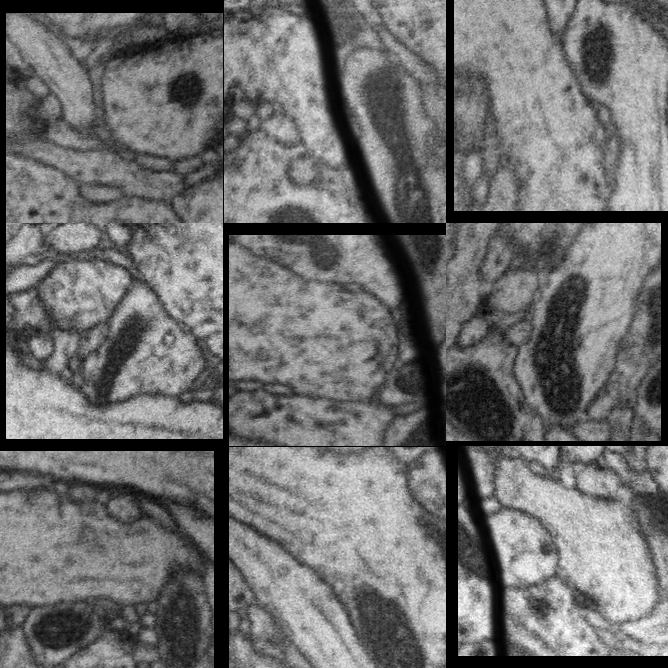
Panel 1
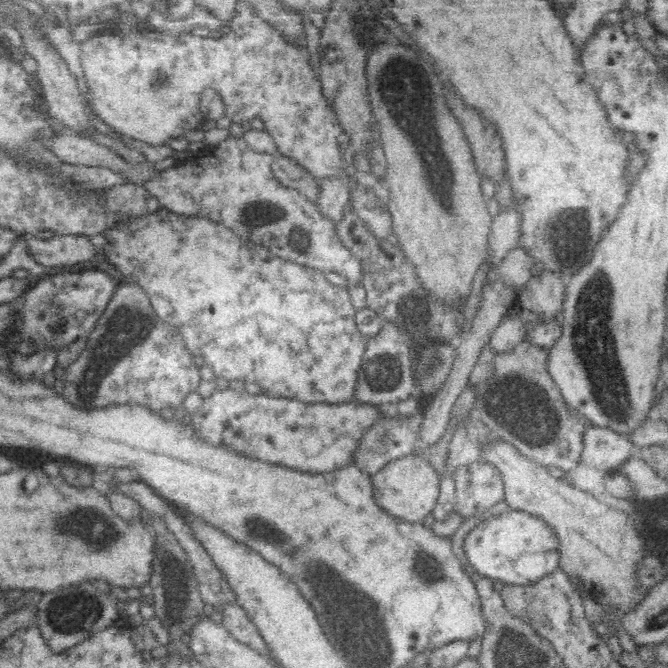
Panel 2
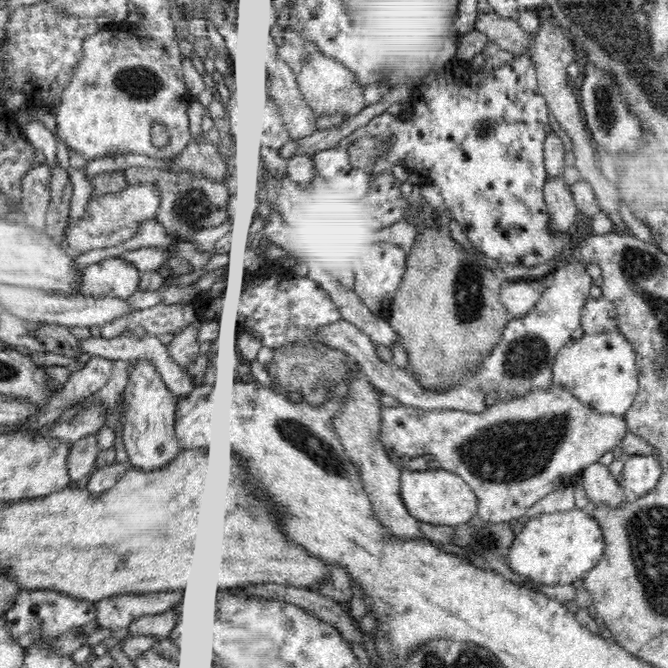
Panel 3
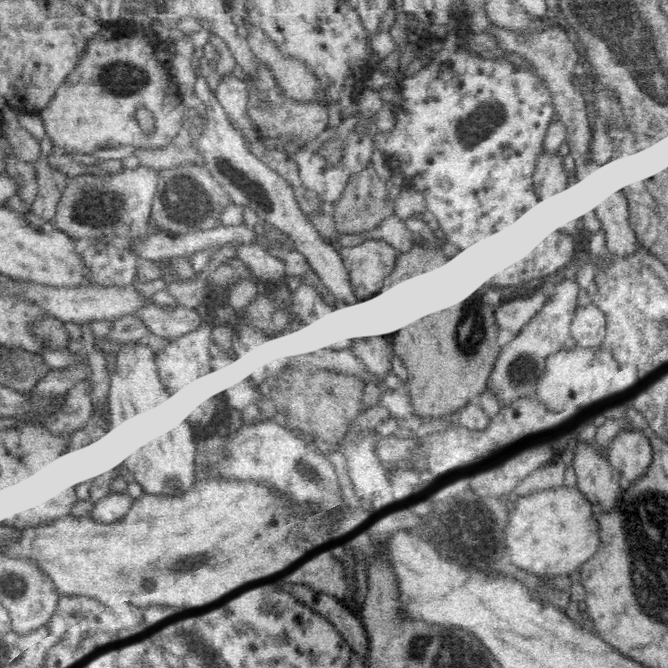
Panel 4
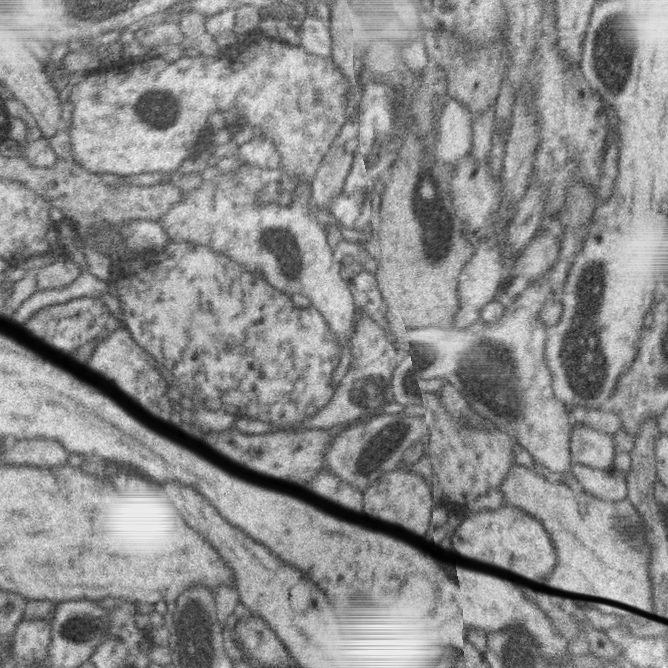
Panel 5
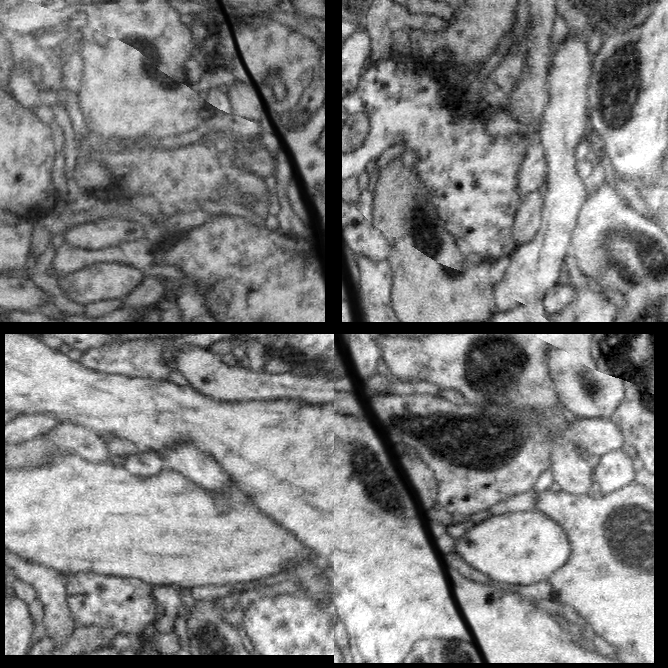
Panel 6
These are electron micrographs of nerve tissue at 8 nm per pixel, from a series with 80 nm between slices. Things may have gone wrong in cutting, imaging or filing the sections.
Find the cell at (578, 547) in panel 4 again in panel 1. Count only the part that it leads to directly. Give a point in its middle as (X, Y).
(512, 549)

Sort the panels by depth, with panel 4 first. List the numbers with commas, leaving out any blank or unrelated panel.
4, 3, 6, 5, 1, 2

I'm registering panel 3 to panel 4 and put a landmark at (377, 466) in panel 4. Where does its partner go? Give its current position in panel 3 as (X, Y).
(377, 445)

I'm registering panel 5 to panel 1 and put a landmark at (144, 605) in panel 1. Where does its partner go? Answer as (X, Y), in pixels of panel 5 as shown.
(161, 602)

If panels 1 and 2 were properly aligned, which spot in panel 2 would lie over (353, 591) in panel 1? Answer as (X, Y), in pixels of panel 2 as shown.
(323, 589)

